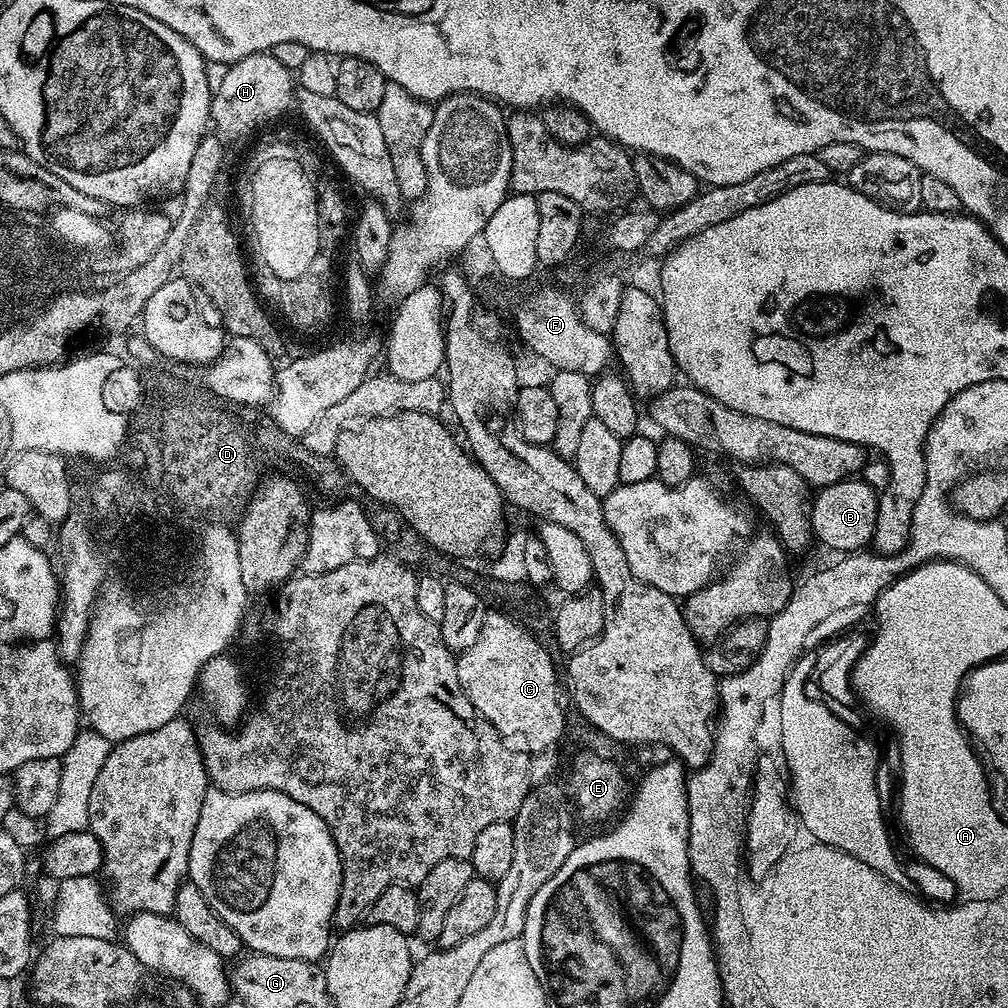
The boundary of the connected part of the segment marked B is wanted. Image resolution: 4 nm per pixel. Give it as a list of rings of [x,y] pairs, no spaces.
[[[845,478],[819,489],[812,500],[809,520],[813,537],[836,554],[847,554],[867,547],[876,529],[879,495],[861,478]]]

